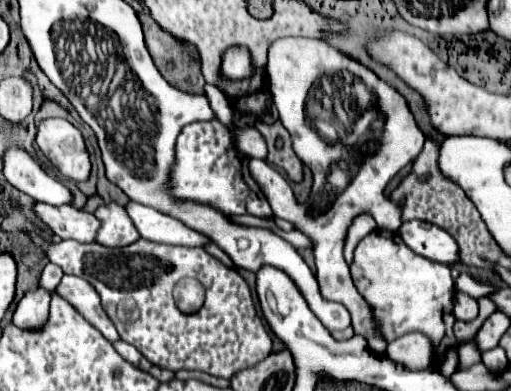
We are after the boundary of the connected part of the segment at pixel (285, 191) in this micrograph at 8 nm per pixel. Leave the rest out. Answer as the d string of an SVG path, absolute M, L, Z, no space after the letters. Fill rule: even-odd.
M281 37L277 39L271 47L269 47L269 61L267 61L267 77L269 77L269 91L273 95L273 103L279 111L279 119L285 125L292 138L292 146L299 155L305 165L311 167L313 171L313 189L311 189L311 197L307 203L297 203L293 197L293 191L289 189L289 183L285 179L281 179L279 171L273 171L271 165L267 165L261 159L251 159L251 177L255 179L255 183L259 183L265 199L269 201L273 213L277 213L277 217L287 219L291 223L297 225L299 231L307 233L313 239L313 251L315 251L315 263L317 263L317 281L319 281L319 291L323 295L323 299L327 301L339 301L343 303L351 317L355 319L355 331L359 335L363 335L369 343L369 347L375 353L383 353L387 343L377 335L375 323L371 319L371 311L365 303L365 299L359 295L359 291L355 289L355 283L351 281L351 273L349 273L349 265L343 259L343 237L347 233L347 227L351 225L353 217L369 211L375 219L379 229L387 229L387 231L397 231L401 225L401 207L391 203L383 189L385 185L397 175L397 171L401 171L407 163L411 163L423 147L425 135L419 129L415 115L409 109L407 99L389 83L385 83L383 79L379 79L371 69L367 69L365 65L361 65L357 59L349 57L347 53L339 51L337 47L333 47L331 43L323 41L323 39L313 39L313 37ZM325 121L333 123L333 129L337 129L339 133L335 135L335 141L329 143L325 141L325 133L321 133L321 129L325 129ZM337 165L341 171L347 173L347 185L341 191L331 191L329 185L329 173L331 167Z

